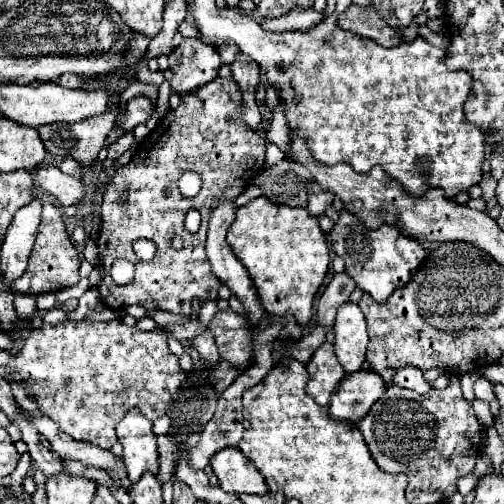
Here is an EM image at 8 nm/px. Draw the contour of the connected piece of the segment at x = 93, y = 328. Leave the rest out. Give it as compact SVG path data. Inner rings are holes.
M62 321L56 325L44 323L40 329L30 331L24 347L18 351L20 371L18 377L28 385L30 395L36 399L44 415L48 415L64 433L78 441L94 443L102 449L110 449L117 440L118 421L134 407L142 411L146 419L162 417L186 373L180 369L178 357L170 353L166 333L156 327L154 331L140 331L126 327L122 321Z

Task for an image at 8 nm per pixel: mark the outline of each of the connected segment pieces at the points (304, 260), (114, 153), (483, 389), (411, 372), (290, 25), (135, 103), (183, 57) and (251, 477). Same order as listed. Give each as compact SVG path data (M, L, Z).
M258 197L238 207L236 219L226 233L226 241L248 269L264 309L270 315L290 313L300 325L308 325L312 319L314 295L330 265L330 247L318 219L308 215L306 209L292 209L276 205L266 197Z
M124 133L116 143L112 143L110 147L108 147L108 159L118 159L120 155L124 155L132 145L136 143L136 137L132 135L132 133Z
M480 377L480 379L474 383L474 393L476 393L476 399L482 399L482 401L486 401L486 403L490 403L490 401L496 399L496 395L494 395L494 391L492 391L492 383L490 383L488 379L484 379L484 377Z
M402 367L398 371L398 375L392 379L394 385L400 385L400 387L406 387L406 389L414 389L416 393L428 393L432 391L434 387L424 379L424 373L416 367Z
M312 9L290 11L280 19L262 19L262 25L268 31L308 31L324 19L324 13L316 13Z
M146 95L130 99L126 103L126 117L124 117L120 129L122 131L132 131L138 123L146 123L150 119L150 115L154 113L154 107L156 107L156 101L152 101Z
M184 39L172 51L168 63L174 73L170 85L176 93L188 93L210 83L222 65L216 49L212 51L202 39Z
M226 447L216 451L210 463L224 491L236 495L268 493L268 483L264 481L260 471L256 471L256 465L248 457L244 457L238 447Z

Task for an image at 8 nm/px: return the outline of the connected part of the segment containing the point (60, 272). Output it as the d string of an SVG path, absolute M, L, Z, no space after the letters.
M44 203L42 219L40 219L40 225L38 225L36 243L34 243L32 253L30 253L28 269L12 285L12 291L14 293L34 293L34 295L38 295L38 293L58 291L58 289L70 287L70 285L80 281L78 267L80 267L80 257L78 257L78 251L74 249L74 245L70 243L70 237L66 233L64 221L62 221L62 213L52 203Z

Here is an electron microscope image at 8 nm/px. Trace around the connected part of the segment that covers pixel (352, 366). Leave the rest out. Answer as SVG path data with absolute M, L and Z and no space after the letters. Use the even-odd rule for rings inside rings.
M352 301L342 303L334 321L334 349L340 365L346 373L358 371L364 363L368 345L366 319L360 307Z

